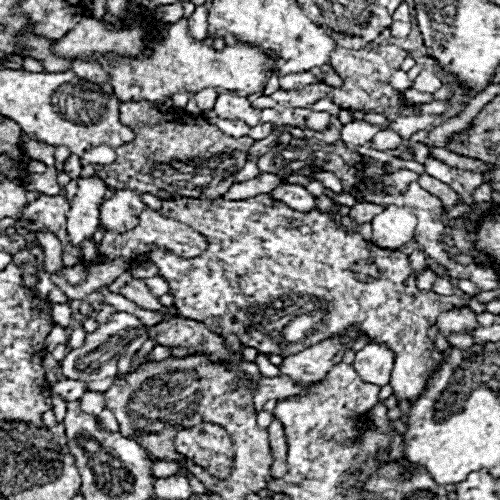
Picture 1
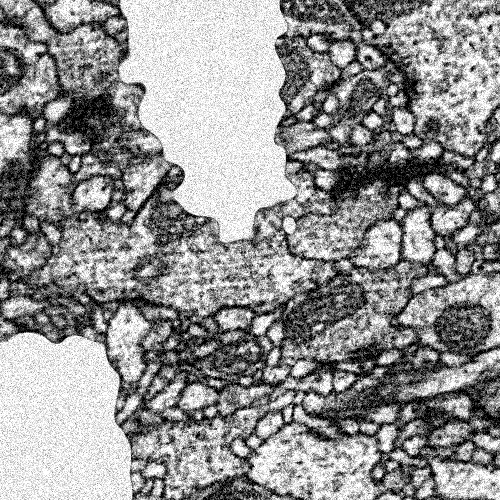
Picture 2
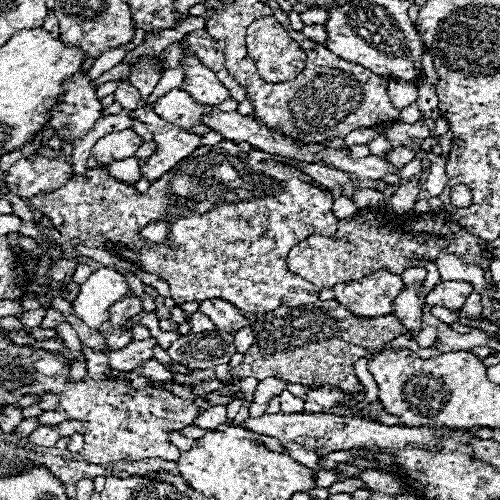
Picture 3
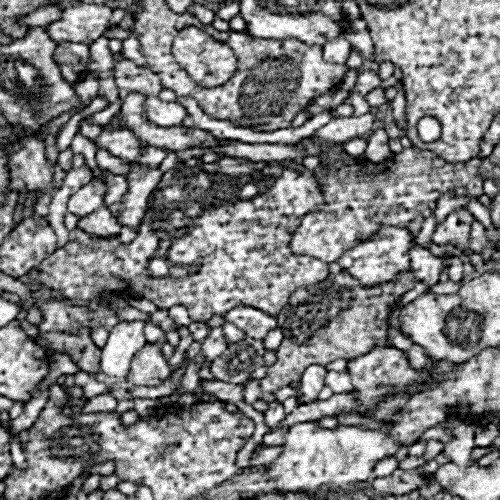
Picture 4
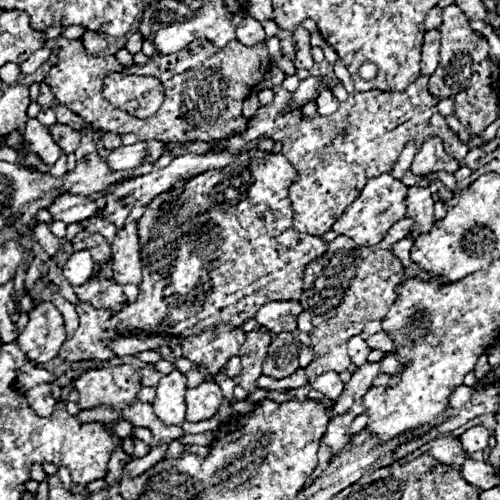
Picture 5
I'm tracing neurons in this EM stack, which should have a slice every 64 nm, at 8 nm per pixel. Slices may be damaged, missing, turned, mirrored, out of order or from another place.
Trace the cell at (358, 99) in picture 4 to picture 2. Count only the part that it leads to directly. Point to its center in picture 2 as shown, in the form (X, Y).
(361, 137)

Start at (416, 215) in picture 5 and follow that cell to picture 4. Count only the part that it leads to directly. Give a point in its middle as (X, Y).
(427, 269)

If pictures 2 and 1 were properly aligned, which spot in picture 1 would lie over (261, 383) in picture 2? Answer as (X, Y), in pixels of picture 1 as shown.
(285, 124)

